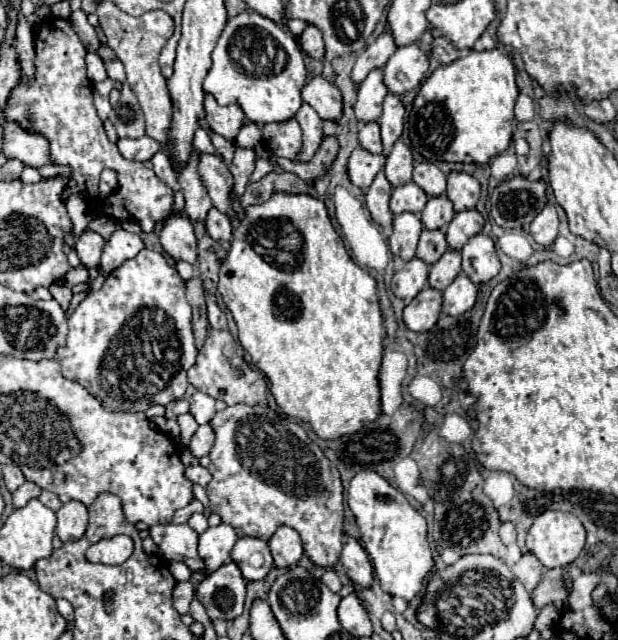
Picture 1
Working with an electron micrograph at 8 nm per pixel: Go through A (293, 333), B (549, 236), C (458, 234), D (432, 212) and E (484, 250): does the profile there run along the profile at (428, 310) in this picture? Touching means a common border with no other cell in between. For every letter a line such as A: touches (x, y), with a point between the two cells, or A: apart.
A: apart
B: apart
C: apart
D: apart
E: apart

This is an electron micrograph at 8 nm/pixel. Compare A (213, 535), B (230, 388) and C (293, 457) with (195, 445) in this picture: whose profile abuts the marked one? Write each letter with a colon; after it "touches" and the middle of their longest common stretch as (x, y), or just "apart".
A: apart
B: apart
C: touches (214, 437)

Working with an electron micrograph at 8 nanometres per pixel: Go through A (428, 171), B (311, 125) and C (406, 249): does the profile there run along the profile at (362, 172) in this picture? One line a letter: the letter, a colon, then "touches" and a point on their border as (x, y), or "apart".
A: apart
B: apart
C: apart

